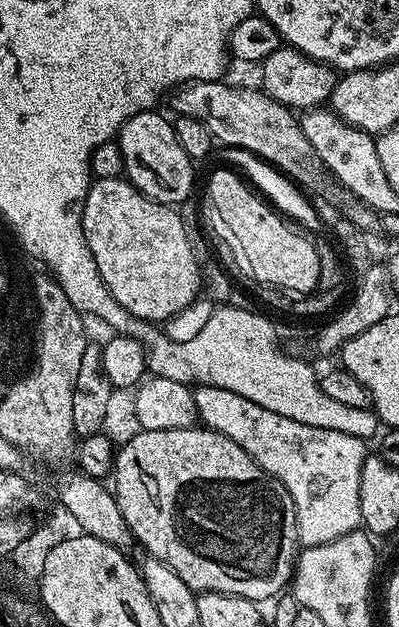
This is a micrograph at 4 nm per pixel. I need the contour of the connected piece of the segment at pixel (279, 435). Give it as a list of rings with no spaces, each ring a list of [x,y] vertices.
[[[197,386],[192,391],[200,423],[243,446],[259,467],[283,482],[291,502],[295,502],[298,545],[310,548],[335,542],[335,538],[329,538],[329,478],[333,478],[329,472],[343,472],[341,476],[347,478],[361,474],[367,455],[366,441],[355,438],[355,434],[323,430],[323,426],[306,426],[295,422],[295,418],[283,418],[283,414],[263,410],[263,406],[247,402],[247,398],[231,390]]]

